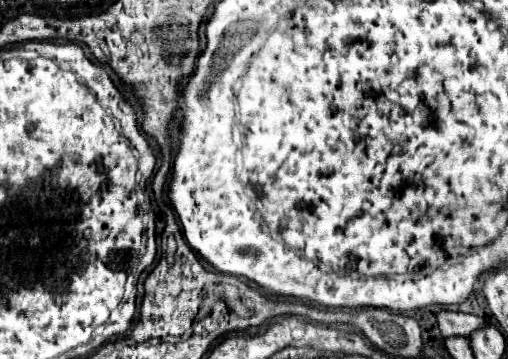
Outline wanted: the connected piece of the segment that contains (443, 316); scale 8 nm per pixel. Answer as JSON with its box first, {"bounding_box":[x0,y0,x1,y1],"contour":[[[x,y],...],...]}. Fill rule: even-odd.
{"bounding_box":[438,311,488,337],"contour":[[[440,311],[438,313],[438,325],[440,325],[440,331],[444,337],[470,337],[472,331],[486,327],[488,323],[476,315]]]}

